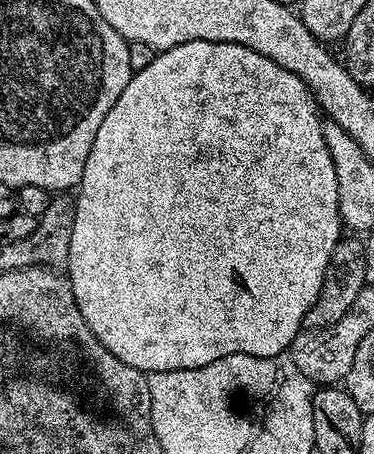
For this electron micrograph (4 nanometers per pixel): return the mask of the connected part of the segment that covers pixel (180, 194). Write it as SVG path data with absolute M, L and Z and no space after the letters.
M209 40L177 44L156 53L149 68L132 73L129 84L125 84L125 92L117 96L117 104L113 104L105 120L101 120L93 148L89 148L89 160L85 160L83 179L77 187L73 236L65 263L85 324L89 324L93 336L97 336L117 360L125 360L125 364L153 375L201 368L234 354L264 358L290 351L292 340L304 329L305 312L309 312L319 298L329 268L329 256L333 256L333 248L337 248L345 230L339 215L337 168L333 168L333 156L329 156L325 144L323 123L311 89L296 74L269 60L269 56L261 56L261 52L241 44Z

